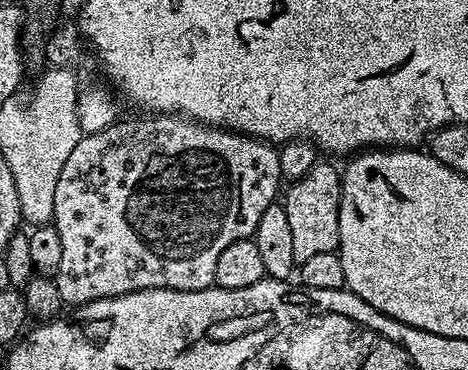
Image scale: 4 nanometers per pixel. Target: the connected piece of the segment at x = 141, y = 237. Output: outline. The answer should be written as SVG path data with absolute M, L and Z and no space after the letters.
M145 114L142 120L118 119L103 130L82 135L81 140L71 150L67 162L59 170L59 180L55 184L53 228L59 230L59 243L63 246L63 258L55 277L58 294L66 305L76 306L95 302L99 298L122 296L137 292L141 288L174 288L180 292L203 290L214 287L215 262L219 254L236 240L248 240L263 218L263 210L278 199L283 188L283 177L279 170L279 151L270 141L259 140L255 136L245 136L241 132L231 132L228 128L210 126L180 114Z

